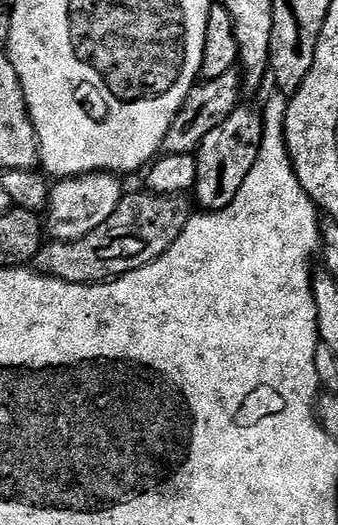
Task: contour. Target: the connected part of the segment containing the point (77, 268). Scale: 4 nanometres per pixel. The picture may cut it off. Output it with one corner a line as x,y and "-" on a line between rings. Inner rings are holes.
141,189
137,195
125,194
118,209
114,209
114,213
110,213
110,218
102,225
98,225
94,233
86,233
86,237
74,241
52,239
45,242
34,260
35,270
42,275
48,275
51,279
61,279
67,283
106,283
110,279
119,279
121,275
134,269
142,269
147,263
162,257
162,253
166,253
166,249
170,249
170,245
178,241
182,229
186,229
193,214
193,204
182,195
153,195
147,189

